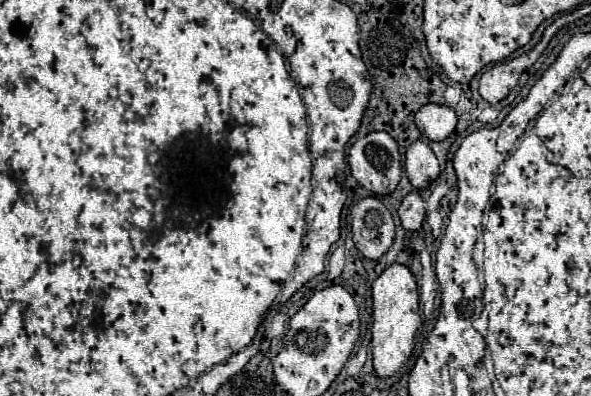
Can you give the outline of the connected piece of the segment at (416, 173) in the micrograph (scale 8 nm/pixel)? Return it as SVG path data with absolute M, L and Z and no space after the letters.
M416 140L406 150L406 174L414 188L428 188L440 174L438 160L424 140Z

